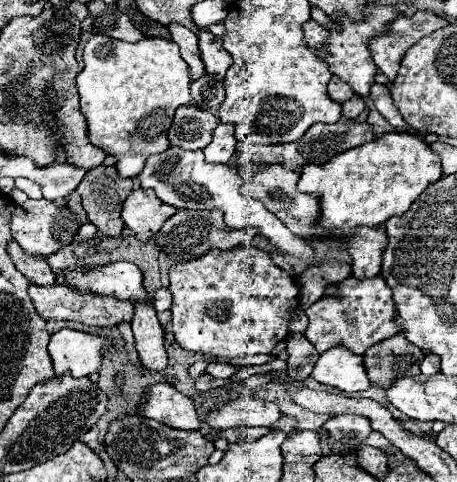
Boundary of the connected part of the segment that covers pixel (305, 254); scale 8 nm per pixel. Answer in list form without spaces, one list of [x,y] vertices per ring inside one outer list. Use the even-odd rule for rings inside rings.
[[[167,148],[161,154],[149,156],[143,172],[139,174],[139,182],[143,188],[155,190],[157,198],[165,204],[171,204],[175,208],[205,208],[215,210],[219,208],[223,212],[225,224],[233,230],[255,226],[259,228],[259,234],[265,236],[277,250],[285,252],[287,256],[299,258],[303,262],[309,262],[315,258],[315,250],[309,244],[307,238],[293,234],[275,214],[271,214],[261,200],[247,198],[241,194],[241,178],[237,178],[237,170],[227,164],[209,164],[203,158],[203,150],[183,150],[183,148]]]

